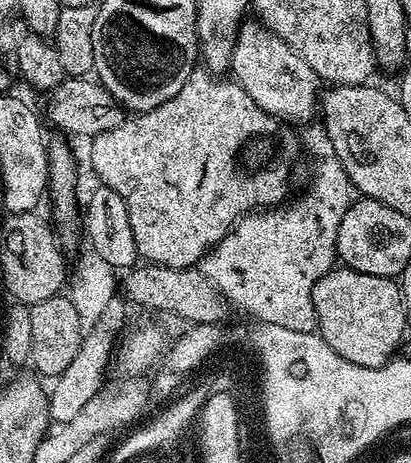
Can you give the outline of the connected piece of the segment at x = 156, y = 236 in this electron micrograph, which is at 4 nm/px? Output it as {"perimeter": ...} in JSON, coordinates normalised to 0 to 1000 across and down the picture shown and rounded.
{"perimeter":[[[487,140],[462,158],[453,184],[443,184],[443,192],[433,201],[423,201],[423,210],[414,210],[414,218],[394,218],[394,227],[384,227],[375,235],[304,255],[302,266],[287,270],[287,279],[268,279],[258,287],[224,294],[229,374],[236,376],[251,402],[277,408],[277,417],[287,417],[287,425],[297,425],[297,434],[307,434],[307,451],[316,460],[316,495],[326,495],[331,546],[343,562],[358,564],[363,570],[438,583],[474,579],[487,562],[530,529],[530,521],[540,521],[540,512],[550,512],[550,503],[564,497],[569,484],[591,464],[606,462],[625,449],[669,449],[703,428],[701,393],[708,391],[710,367],[718,365],[720,350],[730,343],[730,300],[701,274],[710,276],[693,270],[679,253],[647,244],[647,235],[628,229],[608,210],[608,201],[599,201],[599,192],[589,192],[582,179],[562,168],[538,166]]]}

